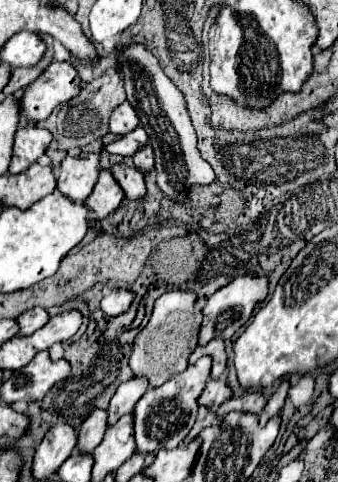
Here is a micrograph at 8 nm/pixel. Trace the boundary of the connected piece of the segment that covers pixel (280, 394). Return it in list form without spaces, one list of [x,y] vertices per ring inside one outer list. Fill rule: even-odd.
[[[282,379],[282,383],[278,385],[278,389],[272,393],[272,397],[268,399],[262,415],[260,415],[260,425],[266,425],[266,421],[274,415],[278,415],[284,407],[284,401],[286,401],[286,393],[288,393],[288,387],[290,387],[290,381],[288,379]]]

